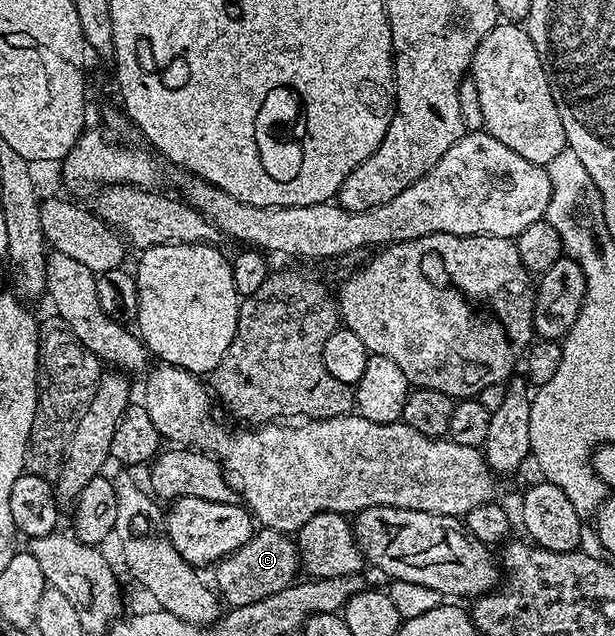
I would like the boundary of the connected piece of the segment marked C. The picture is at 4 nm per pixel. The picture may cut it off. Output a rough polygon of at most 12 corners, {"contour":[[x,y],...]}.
{"contour":[[260,527],[216,562],[229,606],[293,584],[300,554],[289,534]]}

